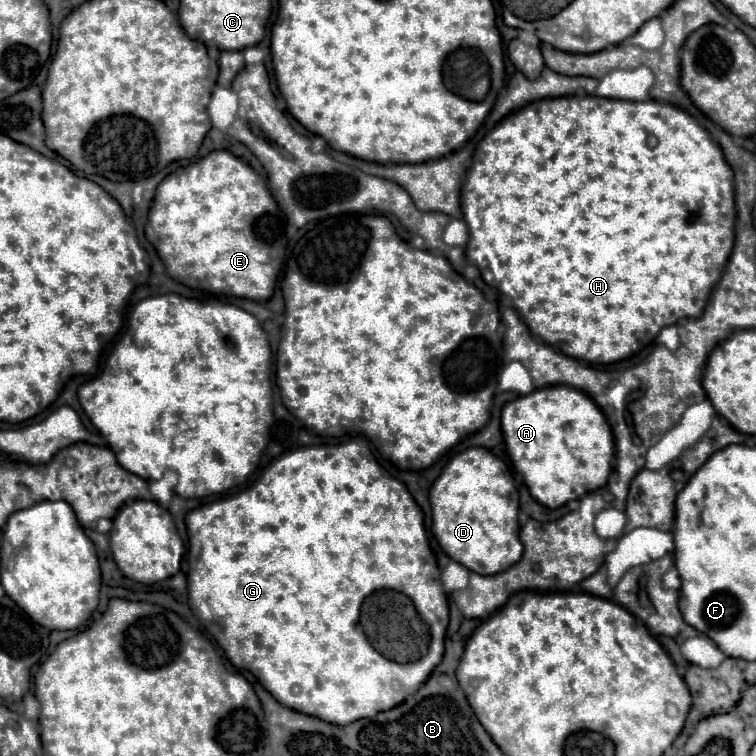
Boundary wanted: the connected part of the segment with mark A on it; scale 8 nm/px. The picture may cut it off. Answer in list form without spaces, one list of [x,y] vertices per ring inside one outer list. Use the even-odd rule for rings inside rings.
[[[546,386],[532,394],[520,396],[502,408],[502,432],[508,456],[514,468],[524,476],[524,482],[540,504],[548,508],[564,506],[574,496],[584,496],[590,490],[604,488],[612,472],[614,458],[614,436],[602,414],[602,410],[582,390],[570,386]]]

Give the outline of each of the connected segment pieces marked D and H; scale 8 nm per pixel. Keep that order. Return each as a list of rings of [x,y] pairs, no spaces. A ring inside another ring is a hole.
[[[468,448],[456,458],[450,460],[450,464],[442,470],[438,480],[434,482],[430,490],[430,504],[432,504],[432,532],[442,546],[442,550],[456,560],[458,564],[466,566],[468,570],[492,576],[500,574],[512,564],[516,564],[522,556],[522,542],[518,538],[518,498],[514,502],[512,492],[512,480],[508,466],[494,456],[486,448]]]
[[[564,96],[532,102],[512,114],[508,114],[486,138],[476,146],[472,166],[462,186],[462,212],[470,230],[470,242],[466,248],[468,260],[475,264],[484,281],[506,294],[512,306],[518,310],[530,332],[554,350],[584,360],[588,364],[612,364],[640,354],[654,344],[658,330],[678,324],[682,318],[700,318],[712,288],[718,284],[722,270],[734,246],[734,186],[732,170],[724,160],[720,146],[710,134],[684,110],[672,104],[646,100],[624,102],[600,96]],[[648,134],[658,138],[658,146],[648,146]]]

